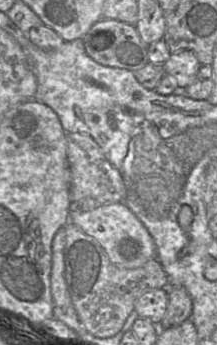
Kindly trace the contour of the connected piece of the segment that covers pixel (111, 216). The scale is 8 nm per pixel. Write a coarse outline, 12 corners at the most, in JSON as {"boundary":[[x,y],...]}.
{"boundary":[[123,203],[72,212],[119,268],[156,258],[153,238]]}

